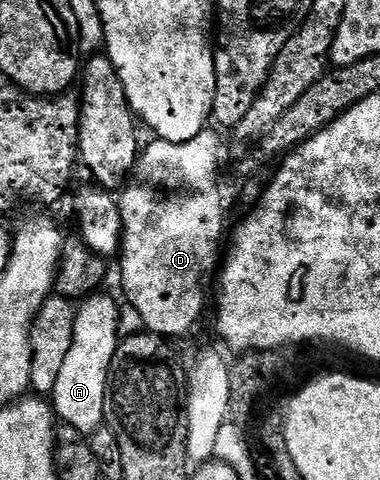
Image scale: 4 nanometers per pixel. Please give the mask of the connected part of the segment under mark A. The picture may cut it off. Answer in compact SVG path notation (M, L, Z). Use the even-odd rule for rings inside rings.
M103 292L90 294L75 310L73 343L69 347L69 355L65 355L65 363L61 363L61 373L57 375L53 394L53 412L56 418L84 435L91 435L99 424L104 424L107 372L121 340L119 305L109 294Z

